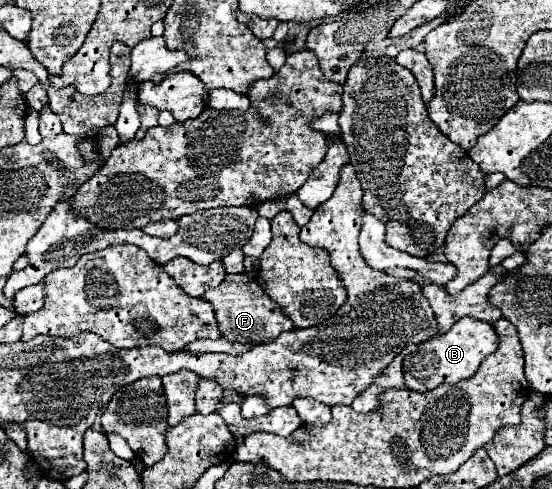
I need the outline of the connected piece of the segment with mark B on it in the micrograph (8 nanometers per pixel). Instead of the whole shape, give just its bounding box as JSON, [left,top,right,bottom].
[404,318,498,392]

